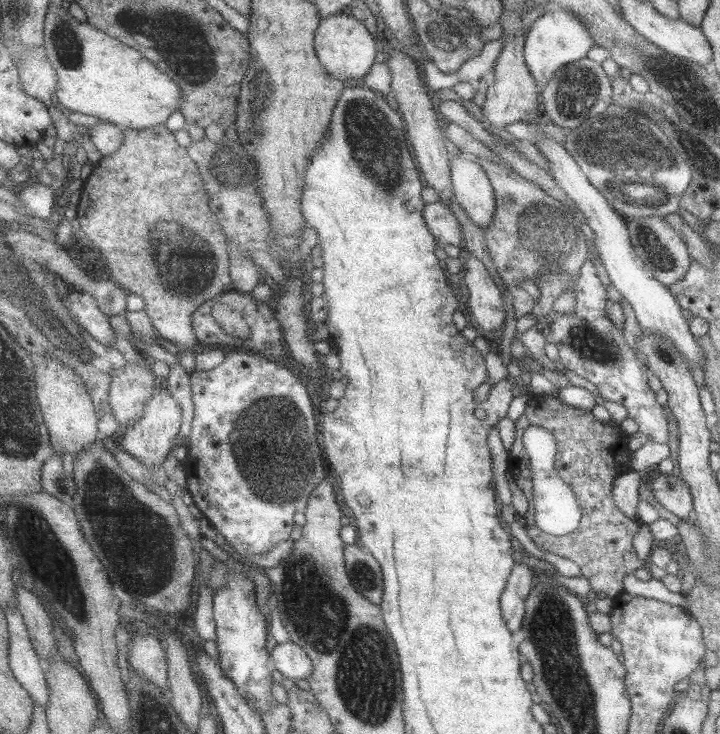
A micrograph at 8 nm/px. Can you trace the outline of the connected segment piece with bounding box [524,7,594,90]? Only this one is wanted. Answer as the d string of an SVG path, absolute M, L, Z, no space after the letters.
M550 7L529 27L528 36L525 36L525 60L528 63L529 72L532 72L533 80L536 80L537 86L543 90L556 70L564 64L585 58L591 46L594 46L594 43L589 33L572 12Z

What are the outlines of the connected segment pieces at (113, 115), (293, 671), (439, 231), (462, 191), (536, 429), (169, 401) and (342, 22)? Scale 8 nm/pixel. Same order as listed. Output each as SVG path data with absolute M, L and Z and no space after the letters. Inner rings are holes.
M50 4L46 16L47 58L57 71L56 97L71 111L88 114L123 128L145 130L169 120L184 93L176 80L161 72L139 49L107 36L89 22L79 22L67 4Z
M292 640L274 647L272 662L272 665L289 679L308 679L315 670L312 657L300 644Z
M435 201L427 203L424 208L424 219L433 235L440 242L463 249L466 239L460 220L449 207L449 204Z
M458 150L452 152L455 199L471 220L485 230L491 226L497 212L496 192L492 180L480 165L480 161L459 157L459 152Z
M527 426L522 434L522 445L529 459L532 474L532 502L534 503L534 522L539 530L553 536L563 536L577 529L580 522L580 506L568 484L557 474L554 466L556 440L542 426Z
M169 388L156 390L153 398L148 402L148 407L143 418L133 427L129 428L121 442L125 451L137 457L146 468L151 471L158 470L167 456L181 443L181 425L183 422L183 409L169 393Z
M339 13L322 19L316 32L316 49L328 73L337 80L353 83L365 79L372 71L377 56L377 42L373 33L357 17Z

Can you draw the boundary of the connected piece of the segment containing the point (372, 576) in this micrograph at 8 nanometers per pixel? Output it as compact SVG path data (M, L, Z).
M361 544L346 545L346 568L352 581L370 601L381 605L384 599L384 569L380 561Z

